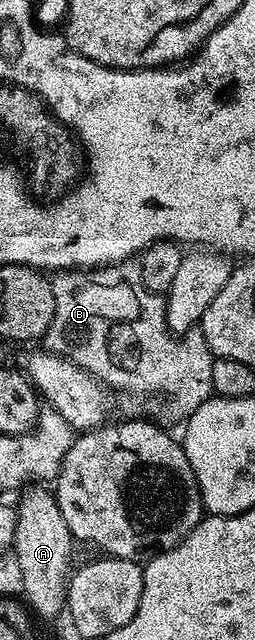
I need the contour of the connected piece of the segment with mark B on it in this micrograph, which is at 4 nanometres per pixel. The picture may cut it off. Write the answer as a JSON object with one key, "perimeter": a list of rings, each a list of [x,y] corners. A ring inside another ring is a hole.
{"perimeter":[[[75,269],[60,271],[53,276],[52,293],[56,297],[56,313],[52,313],[52,325],[48,325],[44,336],[45,350],[70,359],[115,392],[126,390],[130,395],[167,395],[174,402],[176,414],[189,416],[212,395],[215,356],[210,354],[206,338],[198,329],[175,337],[166,328],[165,298],[153,295],[144,289],[137,278],[131,276],[129,279],[122,275],[117,283],[114,273],[110,269]]]}

